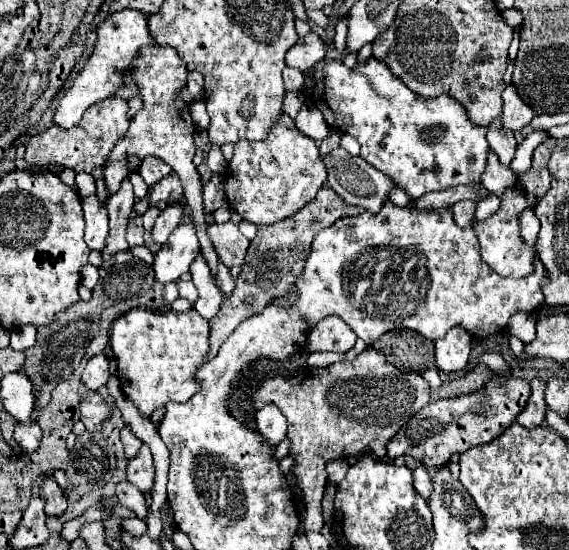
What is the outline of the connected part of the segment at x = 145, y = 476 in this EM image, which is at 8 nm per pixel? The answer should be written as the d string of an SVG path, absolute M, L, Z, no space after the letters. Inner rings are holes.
M143 445L139 449L137 457L129 461L129 465L127 465L127 481L133 483L143 493L153 491L155 467L153 467L153 457L151 457L151 451L149 451L147 445Z

